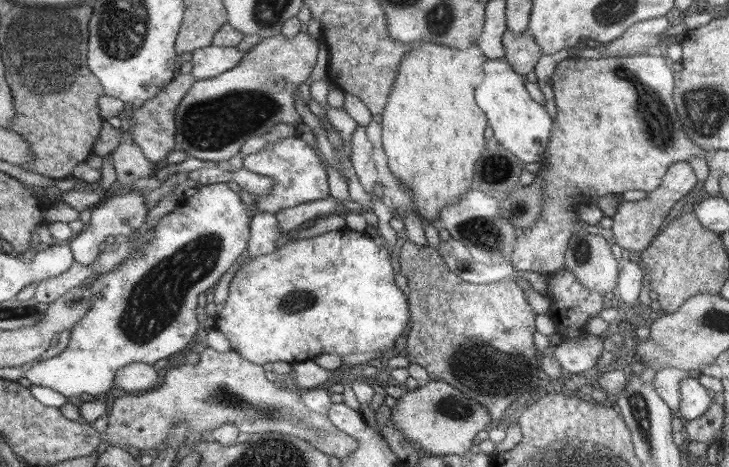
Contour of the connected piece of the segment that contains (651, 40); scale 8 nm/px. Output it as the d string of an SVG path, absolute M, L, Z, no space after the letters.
M665 17L643 20L631 25L621 37L608 42L608 45L597 46L602 53L611 57L635 56L636 52L656 51L659 50L656 44L663 44L659 34L665 33L668 27Z

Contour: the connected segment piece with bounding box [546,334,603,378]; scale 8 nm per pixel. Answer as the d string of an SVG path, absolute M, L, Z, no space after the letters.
M585 334L573 340L561 340L560 344L546 351L558 360L559 366L568 376L581 377L582 372L595 365L603 350L602 340Z

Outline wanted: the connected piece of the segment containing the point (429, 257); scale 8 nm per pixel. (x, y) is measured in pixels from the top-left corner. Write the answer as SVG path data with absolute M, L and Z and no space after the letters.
M405 238L398 254L400 272L406 278L409 294L409 313L411 328L405 340L405 358L411 364L419 364L427 373L429 380L442 380L450 383L477 405L485 408L491 416L491 425L501 421L503 410L511 400L529 393L537 386L540 368L531 342L533 312L523 300L522 290L512 277L502 278L491 284L471 284L449 272L445 260L431 247L419 247L417 243Z

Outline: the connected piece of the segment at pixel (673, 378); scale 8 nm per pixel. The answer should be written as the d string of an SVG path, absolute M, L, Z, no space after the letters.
M662 368L655 373L651 385L660 395L663 403L667 404L667 407L670 407L670 410L677 414L680 399L678 391L679 381L685 377L697 377L698 375L699 371L695 370L685 372L678 368Z

